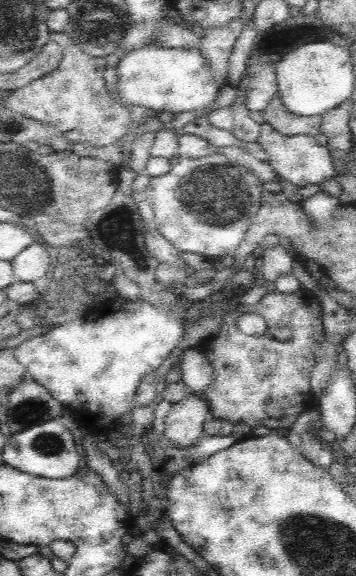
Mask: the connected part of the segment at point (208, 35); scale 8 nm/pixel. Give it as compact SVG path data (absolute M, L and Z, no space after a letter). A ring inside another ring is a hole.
M238 18L238 20L232 20L220 28L200 27L198 25L194 27L201 35L198 49L202 56L208 59L214 78L217 80L217 86L226 85L228 58L232 54L234 42L244 30L245 24L246 22L242 18Z

